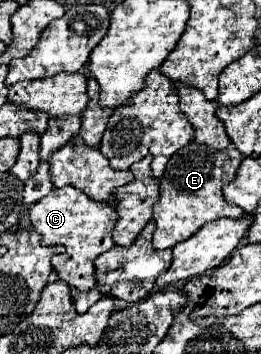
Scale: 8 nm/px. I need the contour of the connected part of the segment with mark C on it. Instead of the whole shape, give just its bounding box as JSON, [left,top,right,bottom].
[30,186,116,314]

